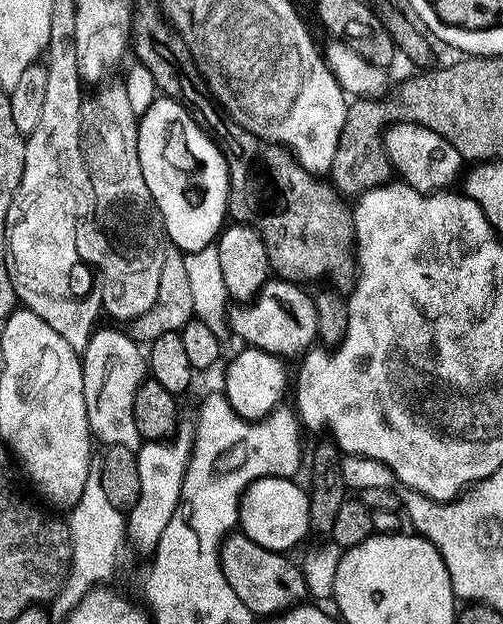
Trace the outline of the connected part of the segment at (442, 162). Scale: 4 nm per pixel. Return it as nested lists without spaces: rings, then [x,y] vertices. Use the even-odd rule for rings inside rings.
[[[418,123],[389,126],[384,134],[384,149],[399,178],[424,194],[439,194],[453,188],[450,186],[459,182],[464,171],[461,154],[440,134]]]

